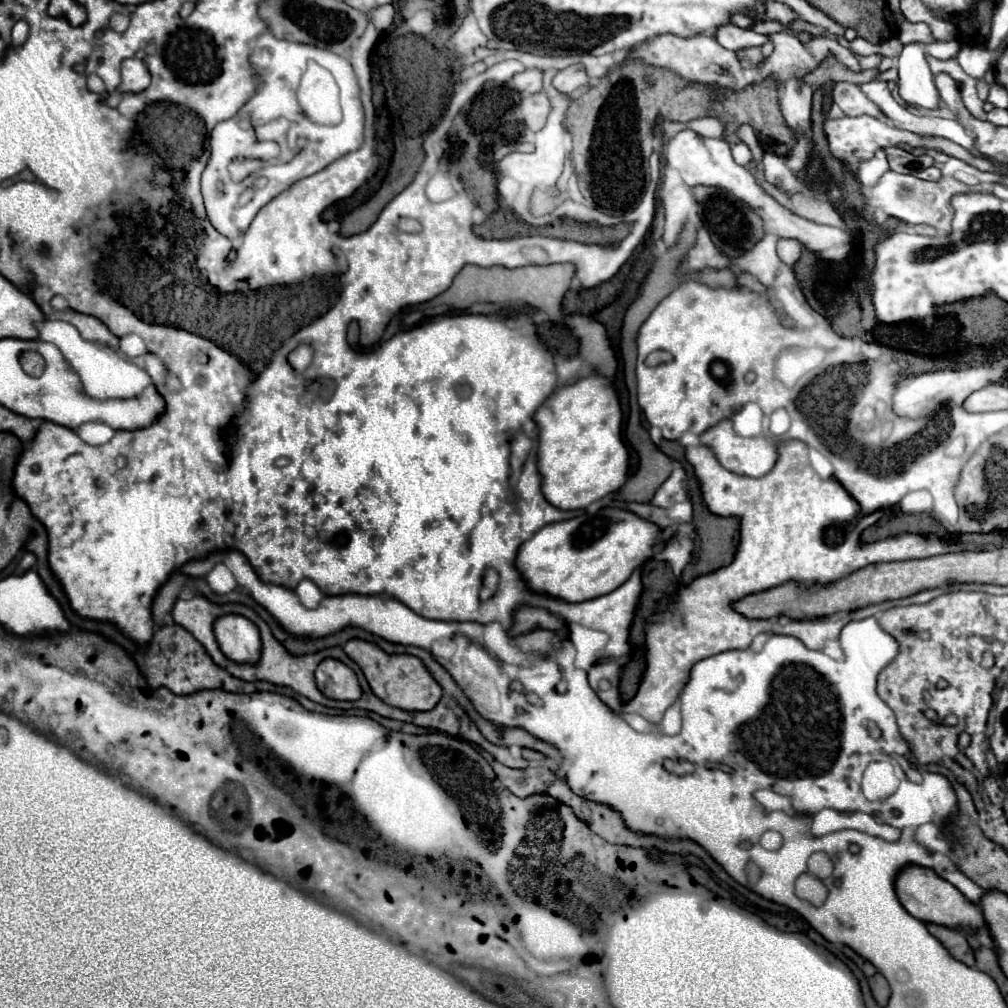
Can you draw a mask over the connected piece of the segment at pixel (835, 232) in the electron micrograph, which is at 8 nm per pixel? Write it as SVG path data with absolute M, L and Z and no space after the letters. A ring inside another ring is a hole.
M680 131L676 137L668 139L666 147L664 147L664 155L666 155L666 163L670 167L674 167L680 177L684 179L686 185L696 187L696 185L712 185L712 187L720 187L726 193L734 195L736 199L748 203L764 221L764 227L768 233L776 235L776 237L784 237L784 239L798 239L802 245L806 245L810 251L814 251L820 259L824 261L834 261L840 263L844 261L850 253L852 253L852 245L854 245L854 237L840 229L840 227L828 227L828 225L818 225L812 223L804 217L798 217L796 213L788 211L786 207L782 207L776 199L772 199L758 183L756 177L742 165L738 165L732 155L730 155L730 145L724 139L710 139L710 137L702 137L694 131Z

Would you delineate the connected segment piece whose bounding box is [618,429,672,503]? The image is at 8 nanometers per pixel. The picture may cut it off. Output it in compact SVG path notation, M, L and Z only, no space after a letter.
M638 429L634 435L626 433L626 441L640 453L640 467L618 491L618 499L650 503L658 487L670 477L672 461L652 443L646 429Z

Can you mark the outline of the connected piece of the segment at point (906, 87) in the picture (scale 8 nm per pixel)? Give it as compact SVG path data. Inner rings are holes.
M908 43L908 45L904 45L904 51L898 59L900 95L910 105L936 109L940 105L940 97L938 97L938 89L934 85L932 71L926 63L926 57L922 57L922 53L916 53L916 51L918 49L914 49L912 43ZM906 55L908 55L908 59L902 59Z

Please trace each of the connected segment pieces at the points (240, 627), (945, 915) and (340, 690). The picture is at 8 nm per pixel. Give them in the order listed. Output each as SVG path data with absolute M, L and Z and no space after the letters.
M222 615L214 621L216 641L232 661L256 661L260 657L258 627L242 615Z
M906 865L898 871L896 875L896 895L902 907L916 919L928 923L938 923L938 925L948 925L948 927L968 927L968 929L978 929L986 927L982 913L972 905L952 883L946 879L938 877L932 869L920 867L920 865Z
M324 659L316 669L318 689L330 697L340 701L356 701L362 691L356 673L338 659Z

